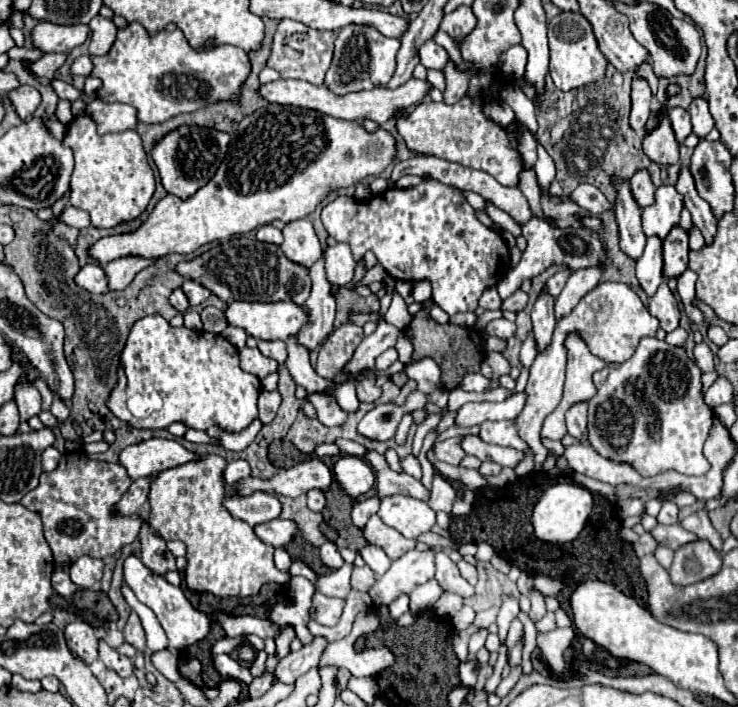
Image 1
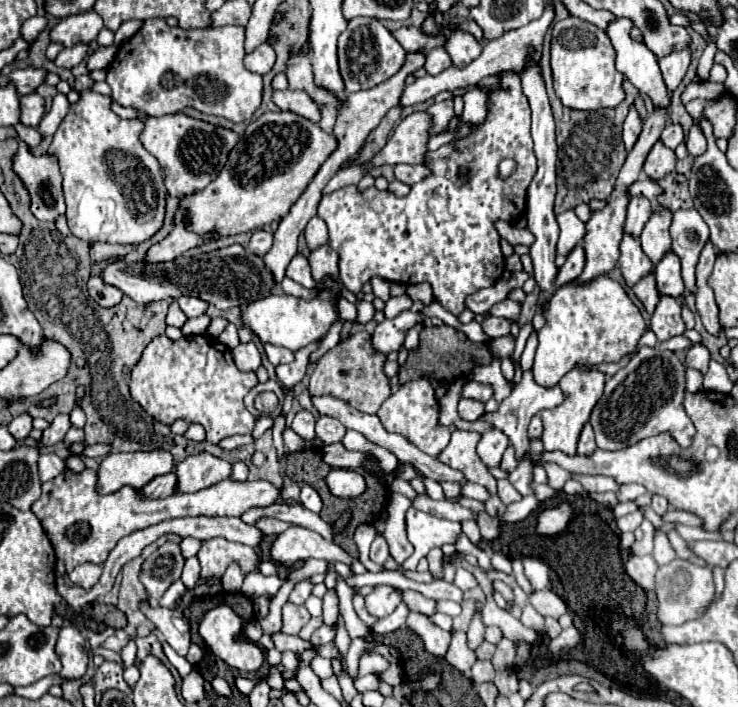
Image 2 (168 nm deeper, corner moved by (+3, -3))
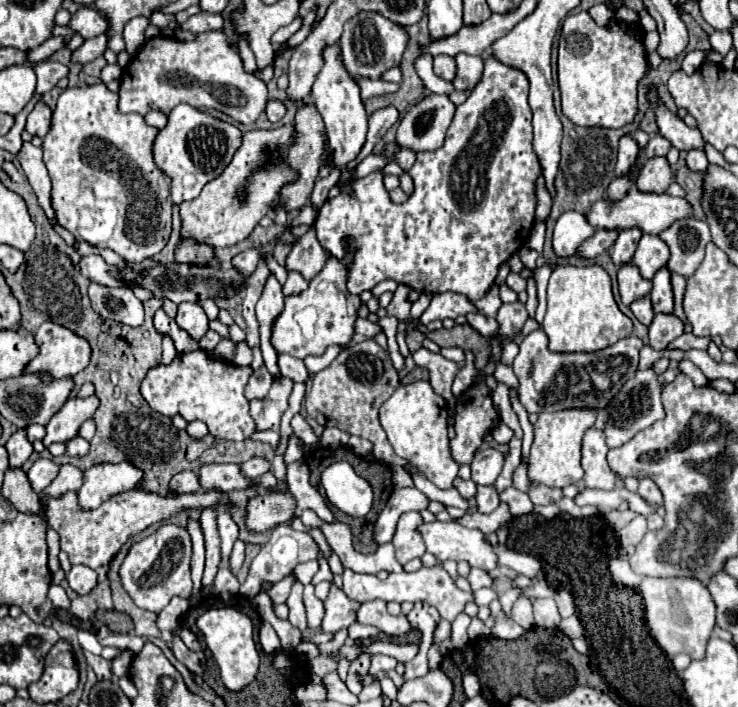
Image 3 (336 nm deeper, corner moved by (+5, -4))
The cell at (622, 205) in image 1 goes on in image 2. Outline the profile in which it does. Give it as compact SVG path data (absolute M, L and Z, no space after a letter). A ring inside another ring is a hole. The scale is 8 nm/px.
M624 235L622 243L620 243L618 265L620 265L620 271L622 271L628 287L632 287L644 275L648 275L648 273L654 271L654 263L650 263L650 259L642 251L638 239L632 237L632 235Z

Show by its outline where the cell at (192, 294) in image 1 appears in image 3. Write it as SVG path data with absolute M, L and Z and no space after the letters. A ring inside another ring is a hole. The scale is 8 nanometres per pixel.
M184 302L178 306L178 316L176 316L178 328L182 328L190 338L196 342L208 332L208 316L196 302Z

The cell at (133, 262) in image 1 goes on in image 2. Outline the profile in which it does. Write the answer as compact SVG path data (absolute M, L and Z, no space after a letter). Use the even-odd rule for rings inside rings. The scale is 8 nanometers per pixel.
M178 223L178 225L174 227L174 231L172 231L166 239L162 239L160 243L156 243L156 245L152 245L152 247L148 249L144 261L146 261L146 263L172 261L172 259L176 259L180 253L184 253L184 251L188 251L188 249L192 249L192 247L198 247L198 245L202 245L202 243L206 243L206 241L214 241L214 239L216 239L216 237L214 237L212 233L208 233L208 235L196 235L196 233L186 231L184 225Z

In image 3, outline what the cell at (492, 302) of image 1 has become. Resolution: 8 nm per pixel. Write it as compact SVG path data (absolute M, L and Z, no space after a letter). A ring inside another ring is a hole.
M514 302L514 304L502 304L496 322L498 322L498 334L504 338L512 338L516 334L520 334L524 322L528 320L528 312L524 308L522 302Z

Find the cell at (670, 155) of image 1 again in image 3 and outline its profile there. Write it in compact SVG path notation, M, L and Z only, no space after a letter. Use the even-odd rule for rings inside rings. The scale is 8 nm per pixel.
M650 158L642 166L638 178L636 178L636 188L640 192L660 192L664 194L672 182L672 168L666 162L666 158Z

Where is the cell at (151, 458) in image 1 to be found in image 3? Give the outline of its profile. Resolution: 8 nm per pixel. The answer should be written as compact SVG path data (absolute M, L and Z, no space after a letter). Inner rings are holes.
M96 464L84 470L84 484L78 490L78 504L84 510L94 510L108 498L136 488L142 472L128 464Z

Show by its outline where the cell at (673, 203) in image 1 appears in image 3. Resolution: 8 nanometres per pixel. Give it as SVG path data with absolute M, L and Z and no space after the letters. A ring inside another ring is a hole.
M642 236L634 254L634 264L640 270L640 276L652 280L654 274L666 266L668 262L668 246L658 236Z

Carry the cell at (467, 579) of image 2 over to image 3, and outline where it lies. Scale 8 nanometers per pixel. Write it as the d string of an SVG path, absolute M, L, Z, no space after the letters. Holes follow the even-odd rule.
M472 568L470 570L470 576L468 576L468 582L470 582L472 590L480 590L484 586L492 586L494 584L494 576L490 576L486 570Z

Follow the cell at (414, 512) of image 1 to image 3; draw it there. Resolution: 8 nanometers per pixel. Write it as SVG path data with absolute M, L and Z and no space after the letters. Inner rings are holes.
M432 522L422 524L420 532L426 542L426 550L440 562L466 560L472 568L484 568L492 572L498 566L494 546L480 530L470 530L458 522Z

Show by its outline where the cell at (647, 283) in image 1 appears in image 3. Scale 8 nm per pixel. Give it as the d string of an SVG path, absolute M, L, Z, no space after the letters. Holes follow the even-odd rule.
M642 298L642 300L636 300L630 304L630 310L632 314L644 324L644 326L650 326L652 318L654 318L654 312L652 312L652 304L650 304L650 298Z

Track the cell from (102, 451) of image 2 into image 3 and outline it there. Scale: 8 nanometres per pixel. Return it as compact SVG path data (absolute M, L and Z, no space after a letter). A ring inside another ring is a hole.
M80 436L72 438L72 440L66 444L66 456L84 456L84 454L88 454L88 450L90 450L90 442L86 442L86 440L80 438Z

